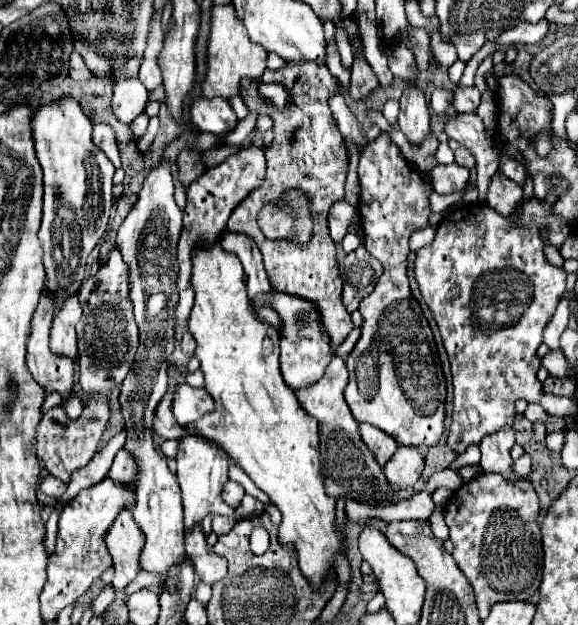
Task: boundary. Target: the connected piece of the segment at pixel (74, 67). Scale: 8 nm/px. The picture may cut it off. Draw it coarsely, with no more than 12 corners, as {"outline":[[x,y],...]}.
{"outline":[[79,53],[69,57],[69,77],[75,81],[93,79]]}

